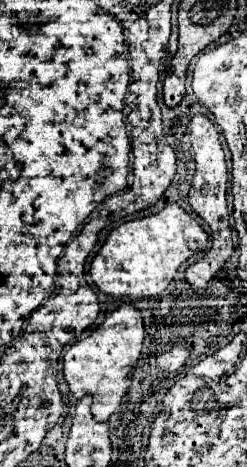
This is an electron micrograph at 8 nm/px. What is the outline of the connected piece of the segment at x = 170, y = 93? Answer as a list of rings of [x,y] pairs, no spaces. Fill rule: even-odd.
[[[168,74],[164,80],[164,102],[170,108],[176,108],[182,98],[184,98],[184,80],[180,80],[180,76],[176,80],[172,80],[174,74]]]

